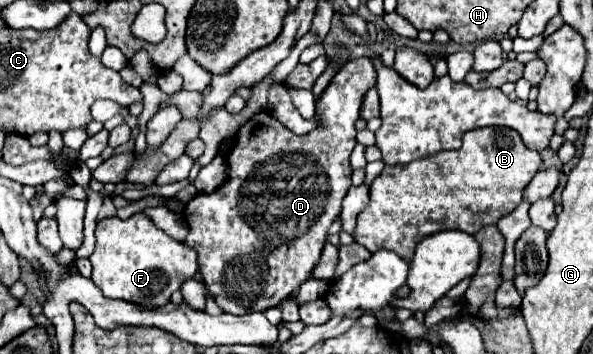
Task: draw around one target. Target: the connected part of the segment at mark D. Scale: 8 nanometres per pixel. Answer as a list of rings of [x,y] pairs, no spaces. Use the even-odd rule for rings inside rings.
[[[361,57],[361,59],[353,59],[353,61],[347,61],[345,67],[341,67],[337,71],[337,75],[331,79],[329,87],[325,89],[325,93],[317,99],[317,113],[321,115],[319,119],[319,127],[315,131],[311,131],[309,135],[295,135],[291,133],[287,127],[283,127],[279,121],[271,121],[269,125],[263,125],[263,127],[255,127],[251,131],[251,123],[243,125],[237,133],[237,141],[235,141],[235,147],[231,149],[231,153],[227,155],[227,163],[229,163],[229,179],[213,193],[205,195],[205,193],[199,193],[195,195],[183,209],[183,217],[187,221],[187,227],[189,227],[189,233],[185,237],[185,245],[195,249],[197,255],[199,255],[199,273],[203,277],[203,283],[207,285],[209,289],[209,295],[215,299],[215,303],[225,311],[225,313],[231,313],[231,315],[245,315],[249,311],[265,311],[269,307],[275,307],[279,305],[285,297],[293,295],[301,283],[305,283],[309,277],[311,277],[311,271],[313,267],[317,265],[319,257],[321,257],[321,251],[323,251],[323,245],[325,245],[325,239],[327,239],[327,231],[331,227],[331,223],[339,217],[341,213],[341,201],[345,197],[345,191],[349,191],[351,187],[351,165],[349,165],[349,155],[353,151],[353,147],[357,145],[355,141],[355,121],[359,119],[359,109],[361,109],[361,101],[363,101],[363,95],[375,87],[375,81],[377,81],[377,71],[373,67],[373,61],[369,57]]]

